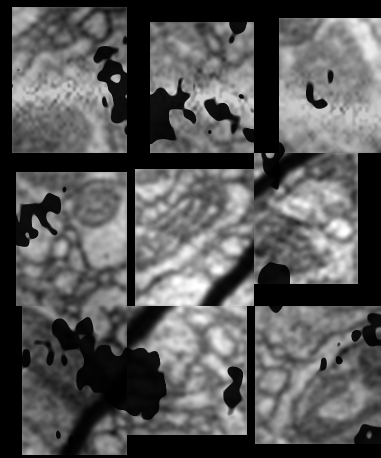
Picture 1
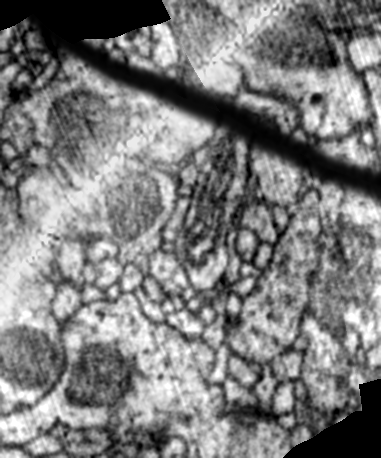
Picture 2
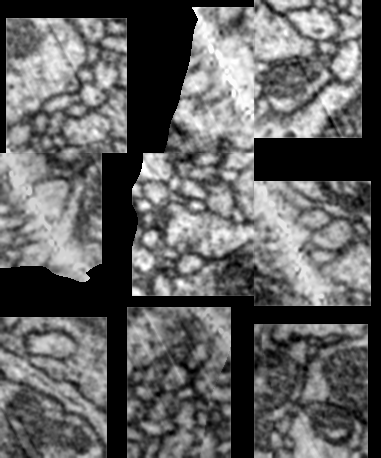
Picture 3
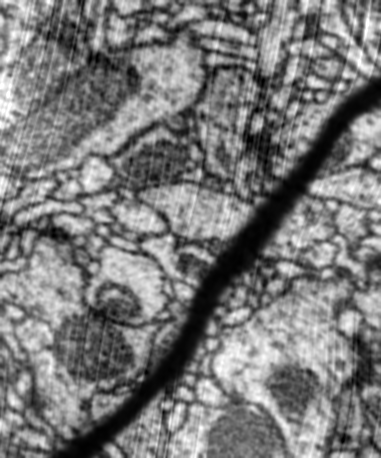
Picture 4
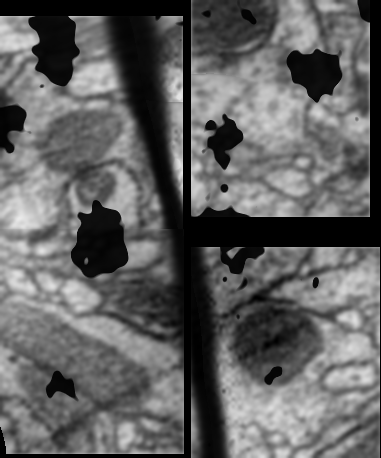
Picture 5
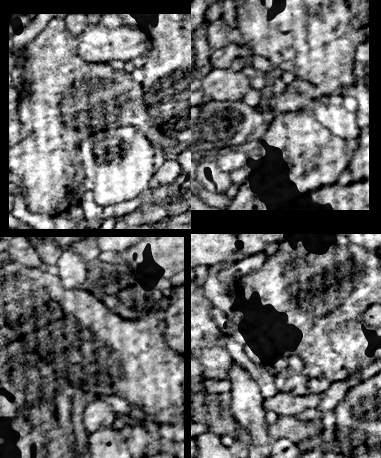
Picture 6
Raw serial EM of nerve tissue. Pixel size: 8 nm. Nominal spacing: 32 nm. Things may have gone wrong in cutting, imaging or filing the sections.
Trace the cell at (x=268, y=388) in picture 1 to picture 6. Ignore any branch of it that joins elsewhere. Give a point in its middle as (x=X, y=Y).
(x=297, y=386)

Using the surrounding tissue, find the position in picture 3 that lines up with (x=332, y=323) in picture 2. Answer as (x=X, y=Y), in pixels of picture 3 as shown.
(x=244, y=254)

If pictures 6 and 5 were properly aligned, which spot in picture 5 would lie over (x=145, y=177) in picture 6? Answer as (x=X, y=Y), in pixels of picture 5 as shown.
(x=134, y=211)

